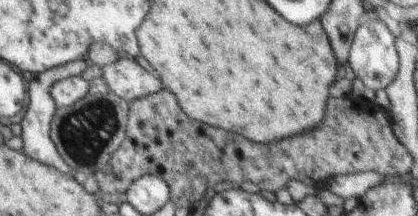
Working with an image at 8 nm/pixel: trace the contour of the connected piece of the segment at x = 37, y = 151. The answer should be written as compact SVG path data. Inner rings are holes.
M82 57L80 59L75 59L73 62L67 63L66 66L60 66L57 68L49 69L40 75L37 75L36 79L33 79L30 82L29 86L29 95L30 101L28 101L28 107L26 107L26 113L24 113L24 118L20 122L20 127L22 127L22 147L21 151L30 159L36 160L41 164L51 166L60 172L63 173L72 173L70 171L70 167L64 159L62 159L61 155L58 153L54 142L51 139L51 123L52 118L57 110L57 103L54 101L54 98L51 94L51 87L57 81L60 81L62 78L67 78L70 76L77 75L79 73L84 73L84 69L92 65L90 59L88 57Z

